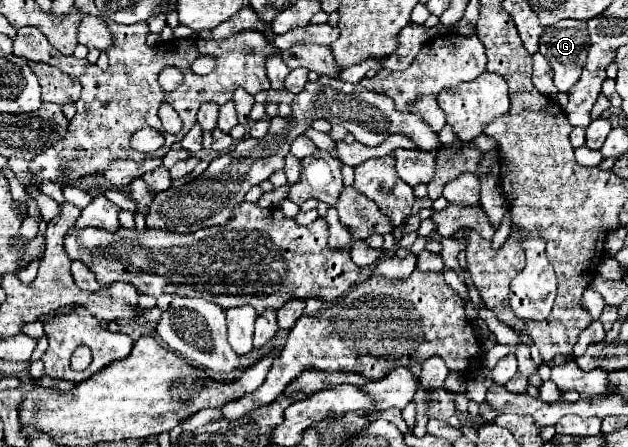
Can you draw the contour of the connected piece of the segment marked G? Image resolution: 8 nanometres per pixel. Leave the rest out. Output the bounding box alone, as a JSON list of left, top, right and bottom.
[540,21,588,93]

